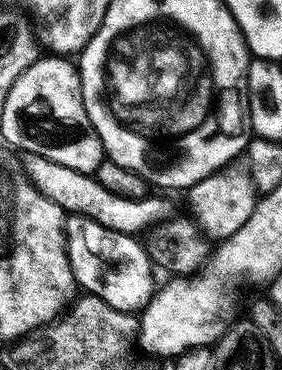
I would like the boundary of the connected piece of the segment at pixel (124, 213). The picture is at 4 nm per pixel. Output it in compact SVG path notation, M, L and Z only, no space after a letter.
M22 153L21 170L31 179L31 185L45 198L49 198L57 206L61 206L64 213L73 216L88 216L90 220L97 221L98 224L109 230L141 234L151 225L162 220L170 220L173 216L170 202L163 197L166 195L148 194L139 200L121 198L117 194L105 190L105 186L101 186L101 182L95 179L92 173L69 170L69 166L61 166L61 162L53 162L41 154Z

